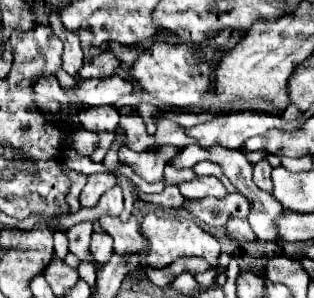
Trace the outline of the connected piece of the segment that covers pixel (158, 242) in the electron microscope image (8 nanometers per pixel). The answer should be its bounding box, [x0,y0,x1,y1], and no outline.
[142,214,220,268]

